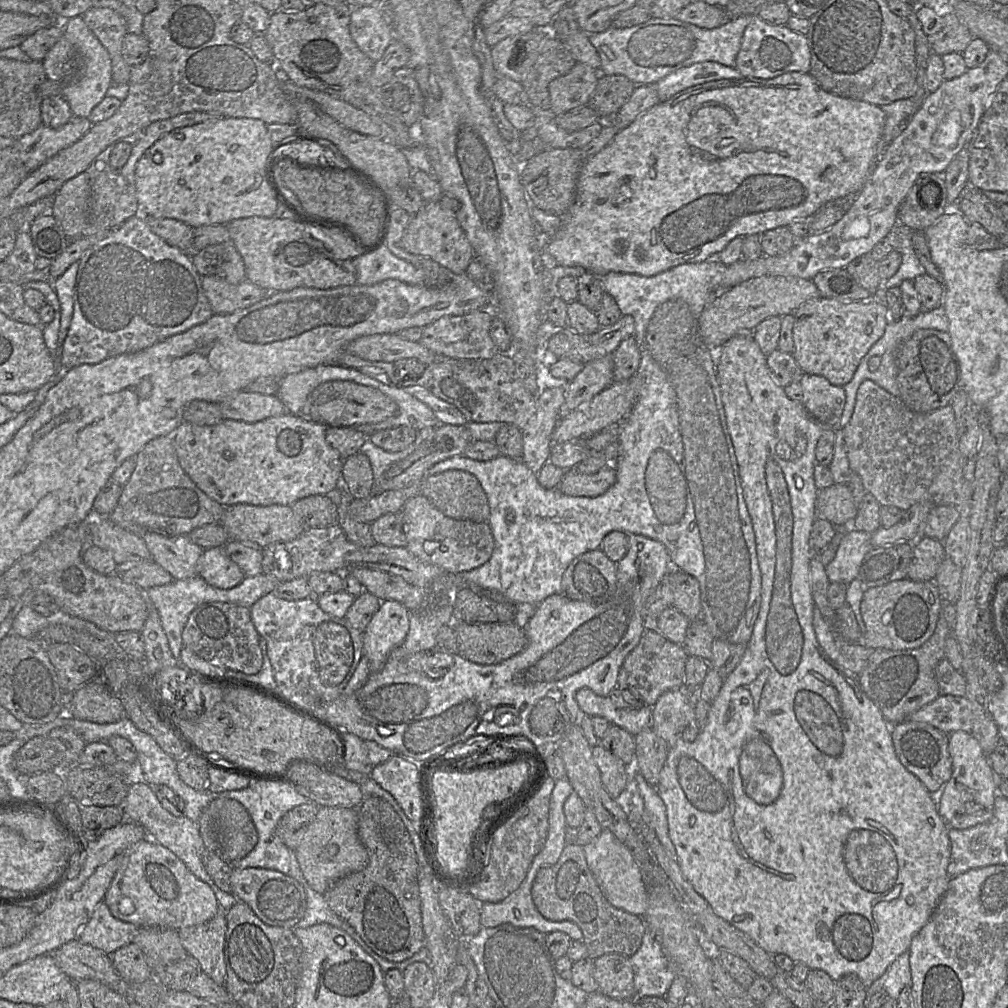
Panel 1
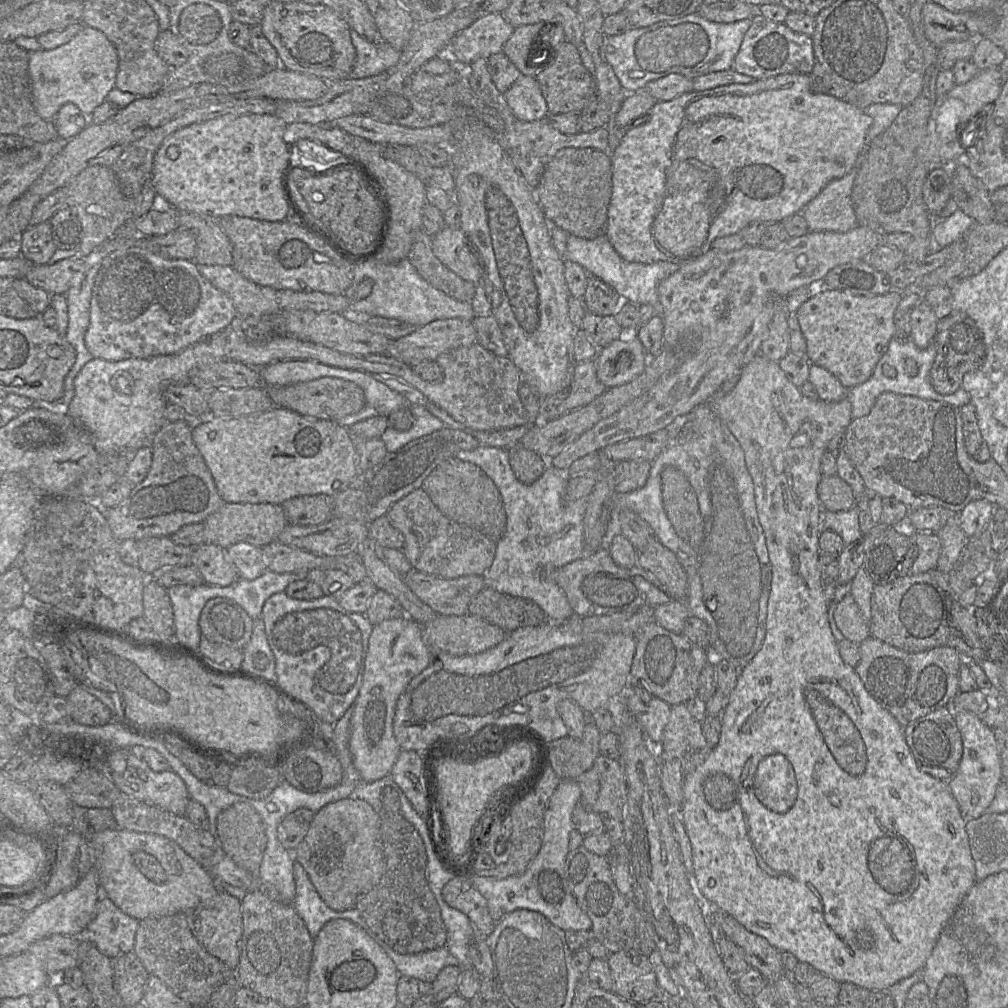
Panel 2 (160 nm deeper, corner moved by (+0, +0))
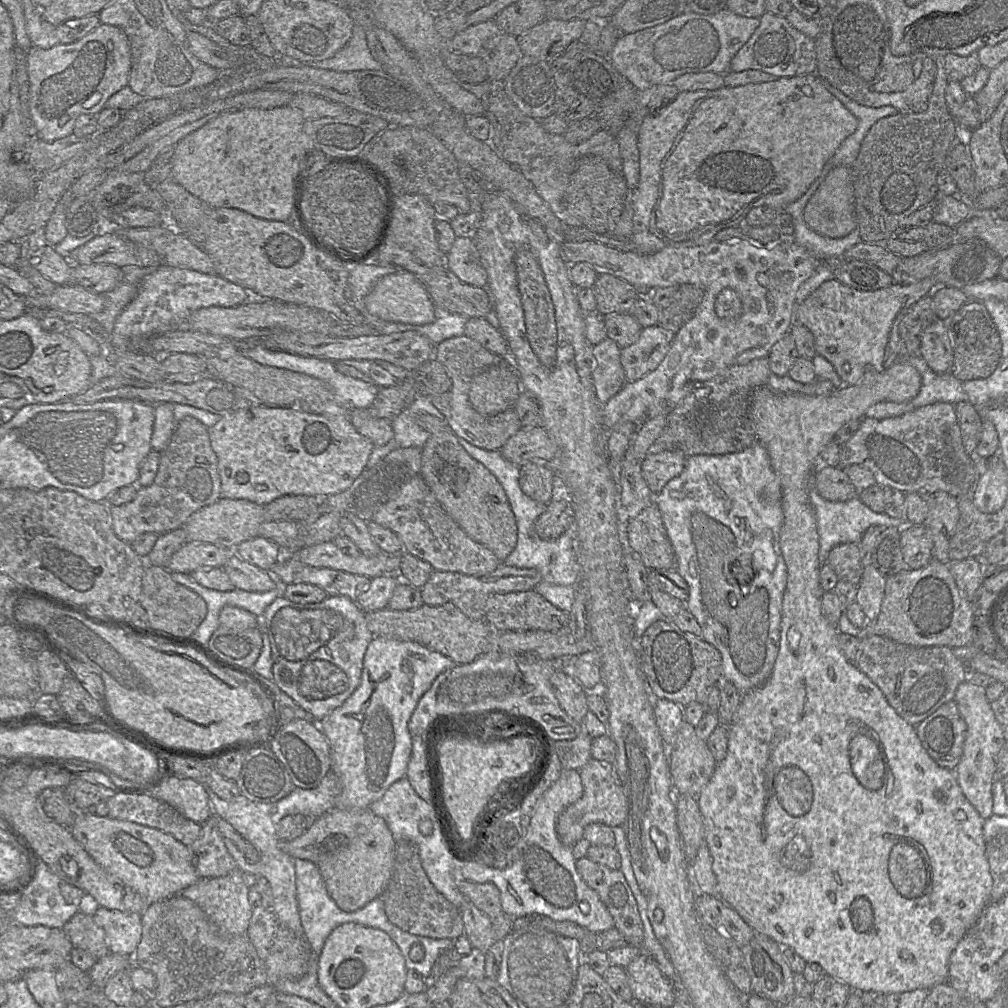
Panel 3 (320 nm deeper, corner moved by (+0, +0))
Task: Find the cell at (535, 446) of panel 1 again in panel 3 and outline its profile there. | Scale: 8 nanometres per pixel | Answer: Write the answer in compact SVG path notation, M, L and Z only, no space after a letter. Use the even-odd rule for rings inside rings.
M608 337L593 347L595 368L592 379L596 398L601 404L616 395L627 382L620 353L621 348Z

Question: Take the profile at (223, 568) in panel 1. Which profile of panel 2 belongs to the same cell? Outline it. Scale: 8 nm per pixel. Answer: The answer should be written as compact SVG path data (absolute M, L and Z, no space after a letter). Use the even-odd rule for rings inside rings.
M238 542L225 549L227 556L238 571L239 578L252 580L265 570L262 548Z

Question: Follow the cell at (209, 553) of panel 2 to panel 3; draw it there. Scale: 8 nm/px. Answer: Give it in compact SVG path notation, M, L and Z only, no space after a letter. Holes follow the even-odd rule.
M234 554L223 566L231 583L237 589L249 592L267 592L280 586L270 571L256 567Z

